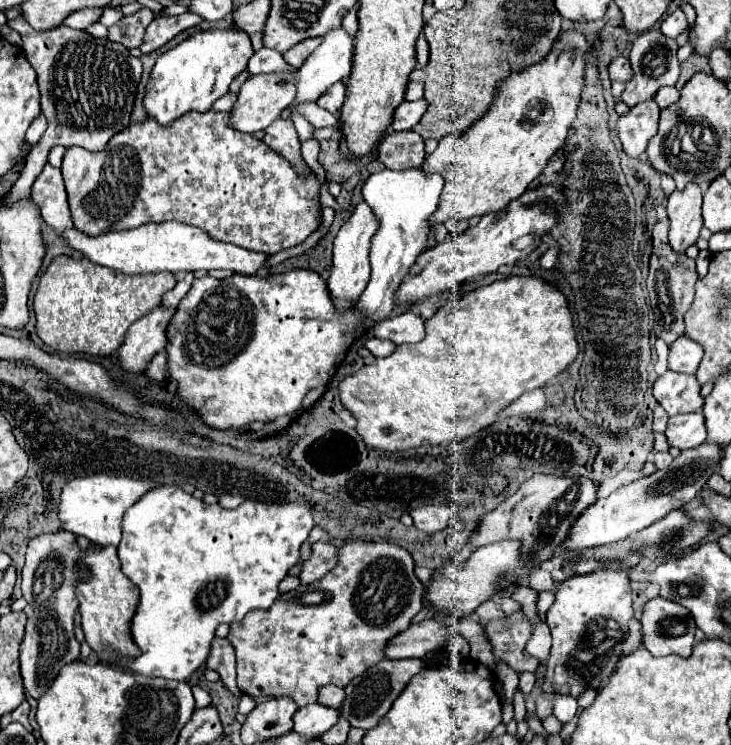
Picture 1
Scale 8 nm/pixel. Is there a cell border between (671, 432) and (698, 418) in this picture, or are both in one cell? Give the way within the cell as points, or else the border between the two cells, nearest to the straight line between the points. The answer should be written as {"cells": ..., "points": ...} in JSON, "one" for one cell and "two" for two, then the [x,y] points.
{"cells":"one","points":[[679,430]]}

